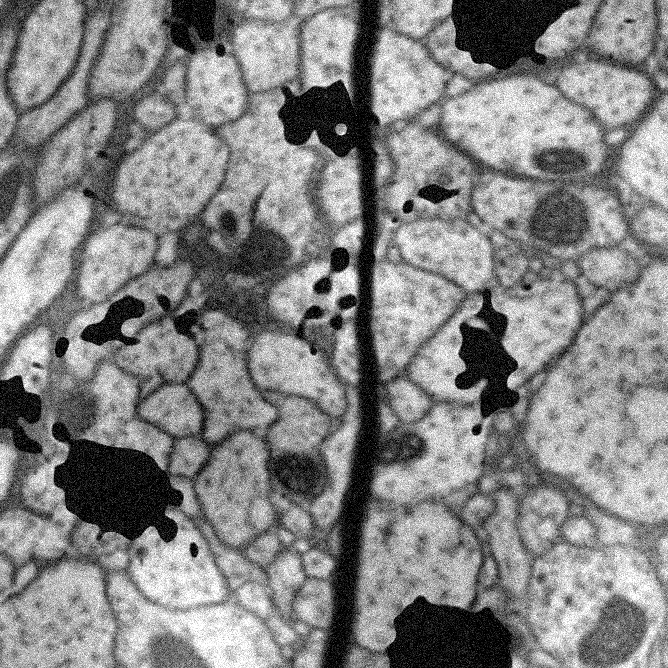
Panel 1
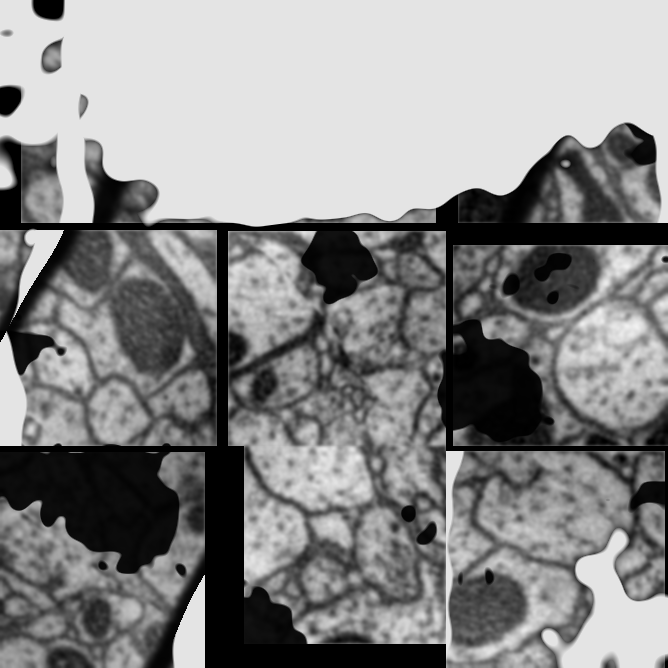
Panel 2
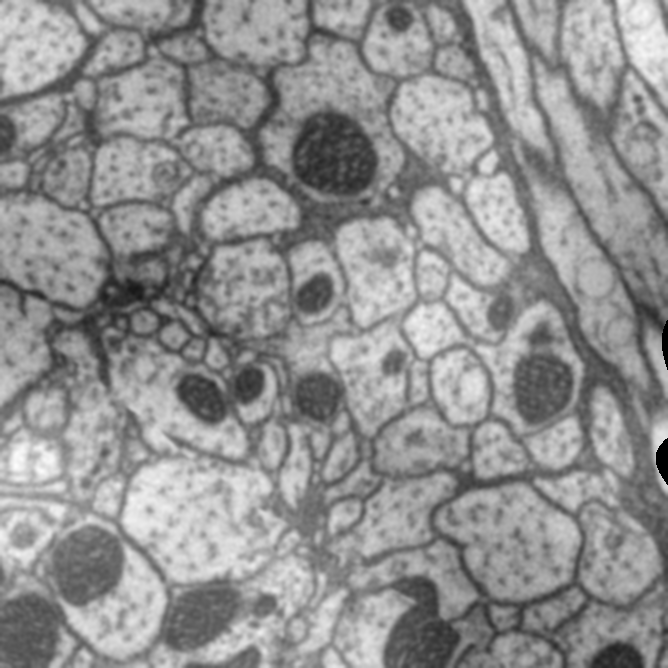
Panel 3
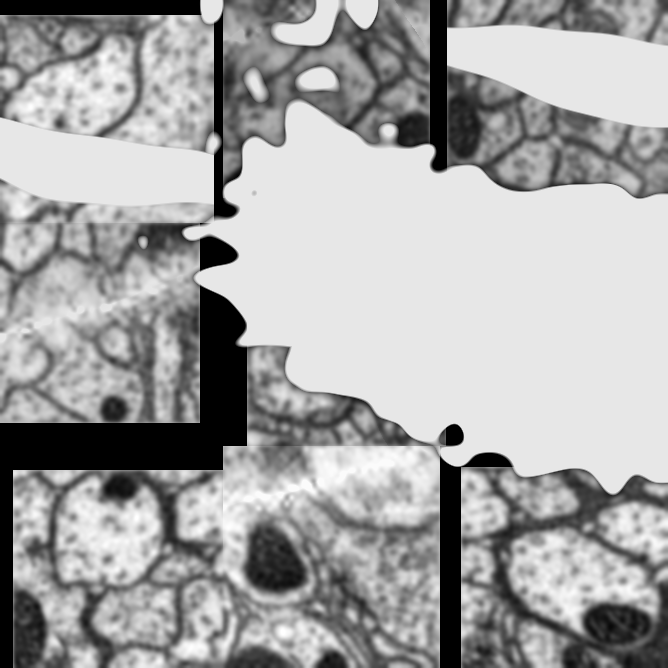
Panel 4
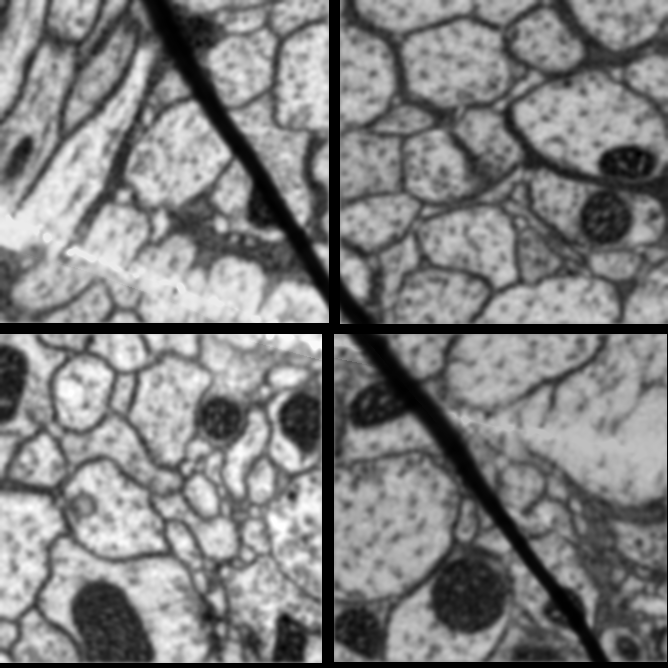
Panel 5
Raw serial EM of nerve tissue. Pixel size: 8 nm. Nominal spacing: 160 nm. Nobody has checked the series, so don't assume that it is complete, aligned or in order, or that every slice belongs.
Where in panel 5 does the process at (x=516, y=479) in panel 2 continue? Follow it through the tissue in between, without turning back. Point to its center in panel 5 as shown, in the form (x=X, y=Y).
(x=114, y=439)

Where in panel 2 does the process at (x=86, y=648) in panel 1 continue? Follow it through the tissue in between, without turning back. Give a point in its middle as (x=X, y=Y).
(x=595, y=524)

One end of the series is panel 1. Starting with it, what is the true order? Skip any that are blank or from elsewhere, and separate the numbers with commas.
1, 5, 3, 4, 2

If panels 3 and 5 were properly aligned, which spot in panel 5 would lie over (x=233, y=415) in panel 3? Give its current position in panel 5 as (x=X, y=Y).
(x=304, y=436)

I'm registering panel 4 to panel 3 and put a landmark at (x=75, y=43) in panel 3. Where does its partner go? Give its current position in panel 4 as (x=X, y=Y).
(x=499, y=572)

